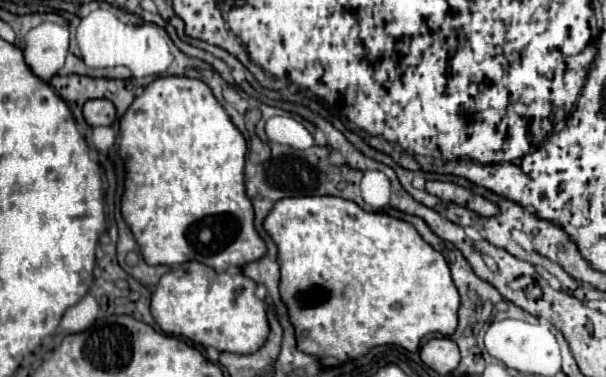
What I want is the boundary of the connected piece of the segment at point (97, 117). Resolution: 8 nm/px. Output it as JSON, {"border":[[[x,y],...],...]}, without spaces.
{"border":[[[91,99],[83,107],[83,115],[91,127],[113,125],[117,121],[115,105],[109,99]]]}

